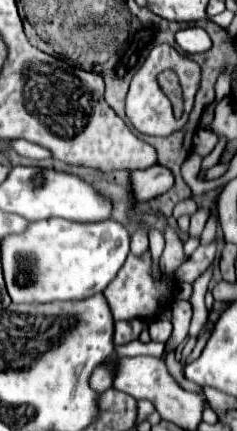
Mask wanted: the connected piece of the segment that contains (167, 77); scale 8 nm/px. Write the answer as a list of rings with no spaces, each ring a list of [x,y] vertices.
[[[164,70],[158,76],[158,82],[160,82],[160,88],[164,90],[164,94],[170,98],[176,118],[180,118],[183,113],[182,88],[180,88],[176,72],[174,70]]]

